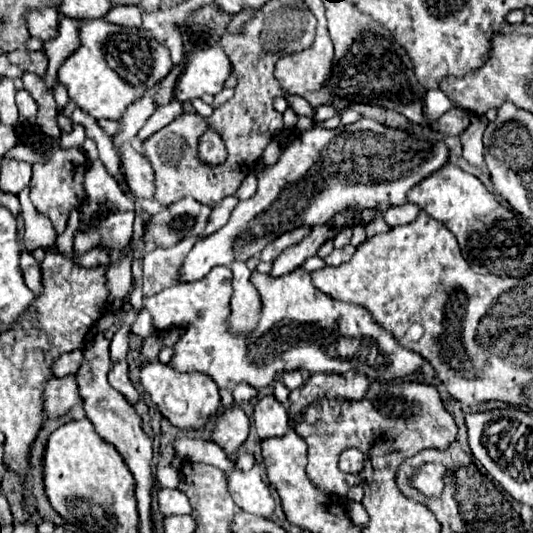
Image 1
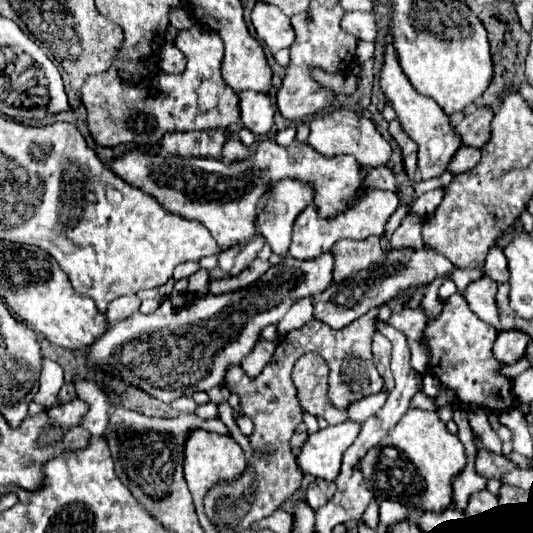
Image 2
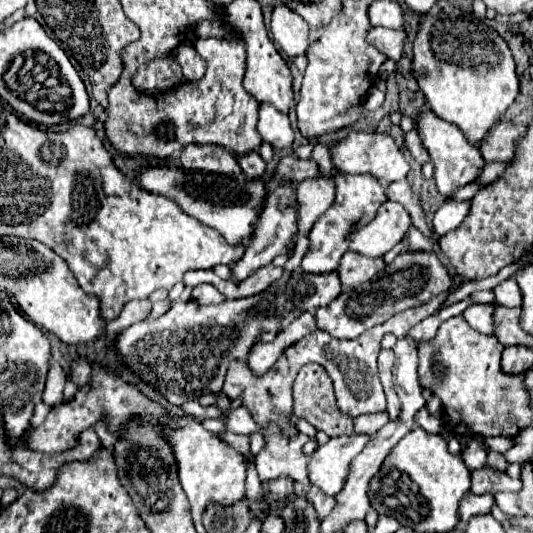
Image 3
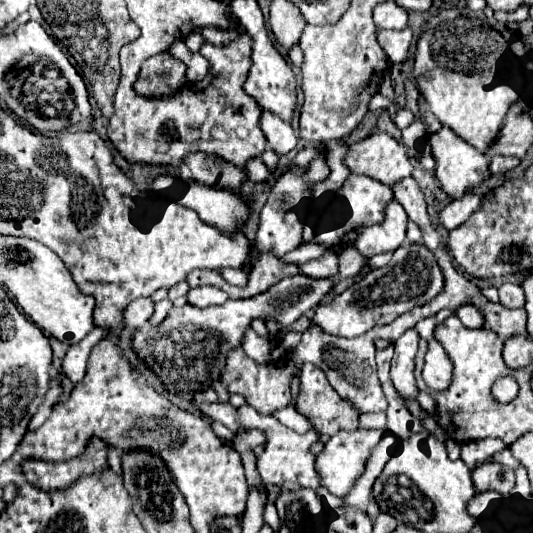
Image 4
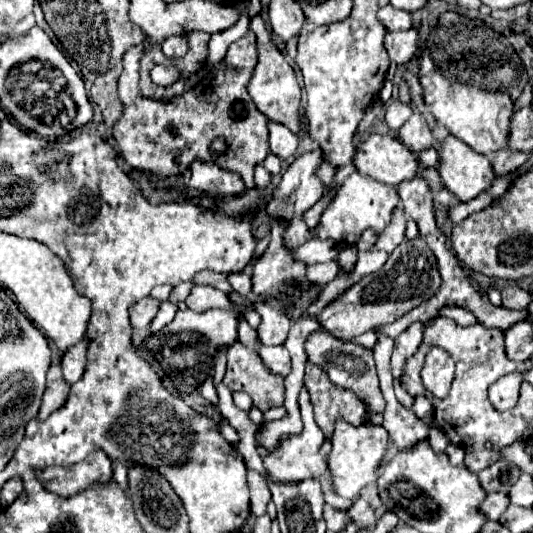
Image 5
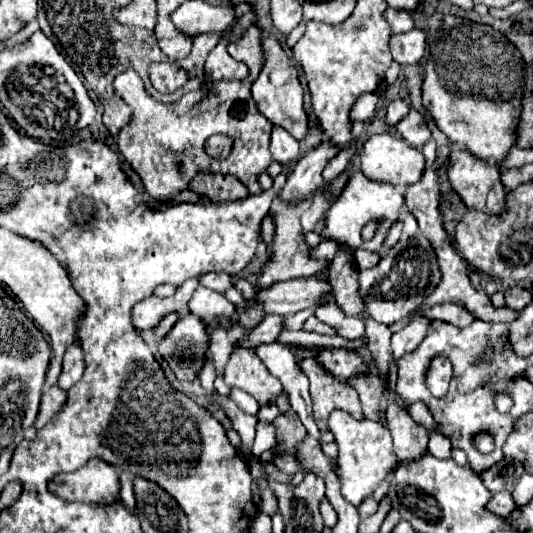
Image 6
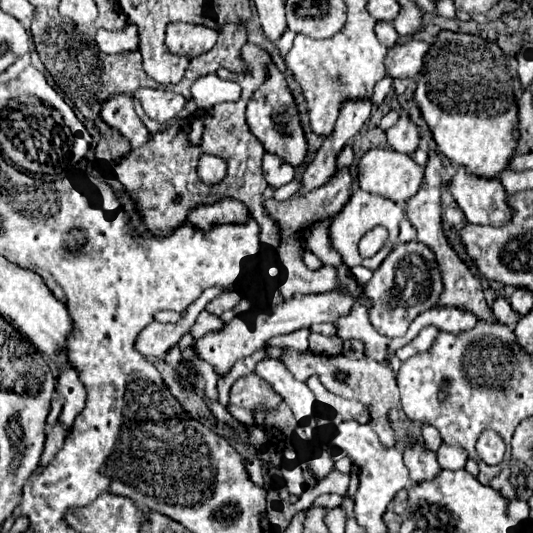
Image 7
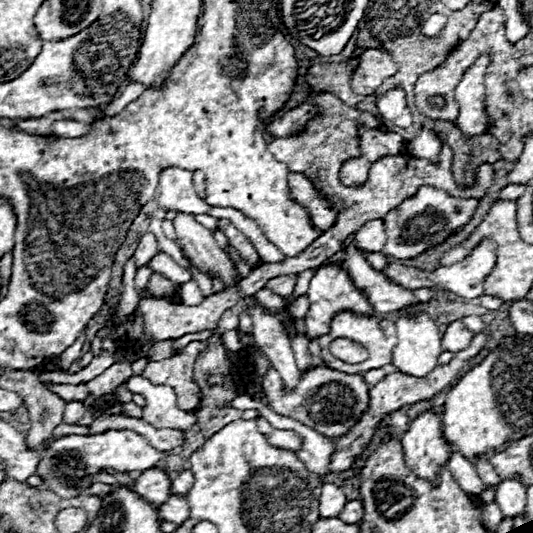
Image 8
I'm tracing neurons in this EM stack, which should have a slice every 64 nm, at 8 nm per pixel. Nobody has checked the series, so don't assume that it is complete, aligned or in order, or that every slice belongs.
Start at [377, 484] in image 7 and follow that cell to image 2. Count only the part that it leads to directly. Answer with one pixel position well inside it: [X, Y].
[321, 458]

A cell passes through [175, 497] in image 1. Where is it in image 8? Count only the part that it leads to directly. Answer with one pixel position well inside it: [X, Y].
[528, 319]

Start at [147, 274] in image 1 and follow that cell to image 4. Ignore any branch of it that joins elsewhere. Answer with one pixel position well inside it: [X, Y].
[351, 263]

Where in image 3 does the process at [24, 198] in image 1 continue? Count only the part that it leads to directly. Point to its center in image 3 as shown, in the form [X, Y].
[480, 318]

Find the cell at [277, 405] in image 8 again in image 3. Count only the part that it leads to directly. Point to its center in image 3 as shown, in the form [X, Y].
[414, 277]

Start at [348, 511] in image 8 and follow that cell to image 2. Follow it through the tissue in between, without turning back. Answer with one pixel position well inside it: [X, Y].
[496, 267]

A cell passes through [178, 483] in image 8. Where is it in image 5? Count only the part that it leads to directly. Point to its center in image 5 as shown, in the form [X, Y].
[422, 409]

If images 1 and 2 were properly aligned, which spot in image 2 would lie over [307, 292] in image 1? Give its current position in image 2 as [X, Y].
[217, 231]

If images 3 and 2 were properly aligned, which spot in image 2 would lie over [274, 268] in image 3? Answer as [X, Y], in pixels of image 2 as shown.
[264, 258]

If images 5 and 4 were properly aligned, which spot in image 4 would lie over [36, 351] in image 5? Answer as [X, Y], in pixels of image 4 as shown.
[36, 351]

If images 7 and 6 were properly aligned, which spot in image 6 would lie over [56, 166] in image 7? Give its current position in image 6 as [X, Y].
[63, 137]

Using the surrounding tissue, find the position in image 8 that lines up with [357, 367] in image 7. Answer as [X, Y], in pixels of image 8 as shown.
[225, 382]

